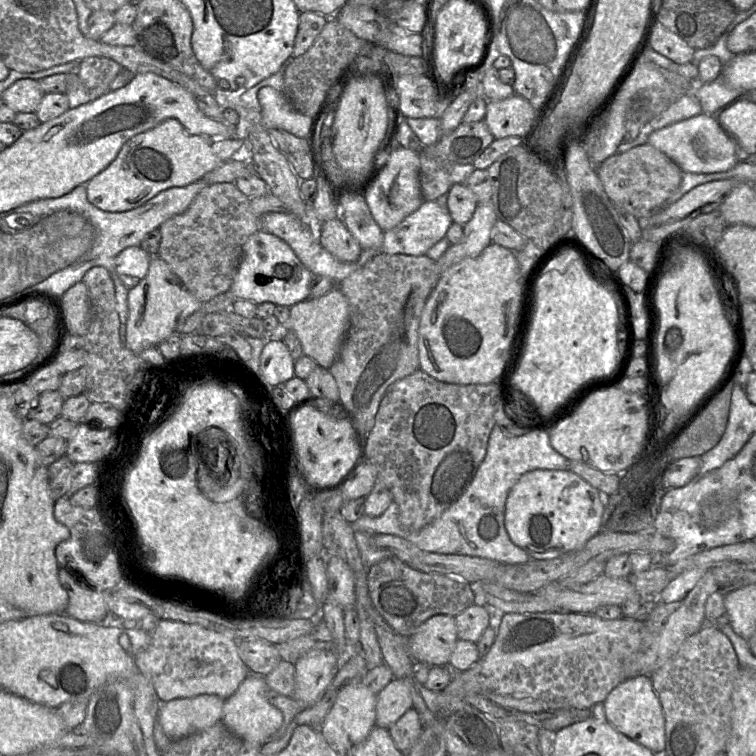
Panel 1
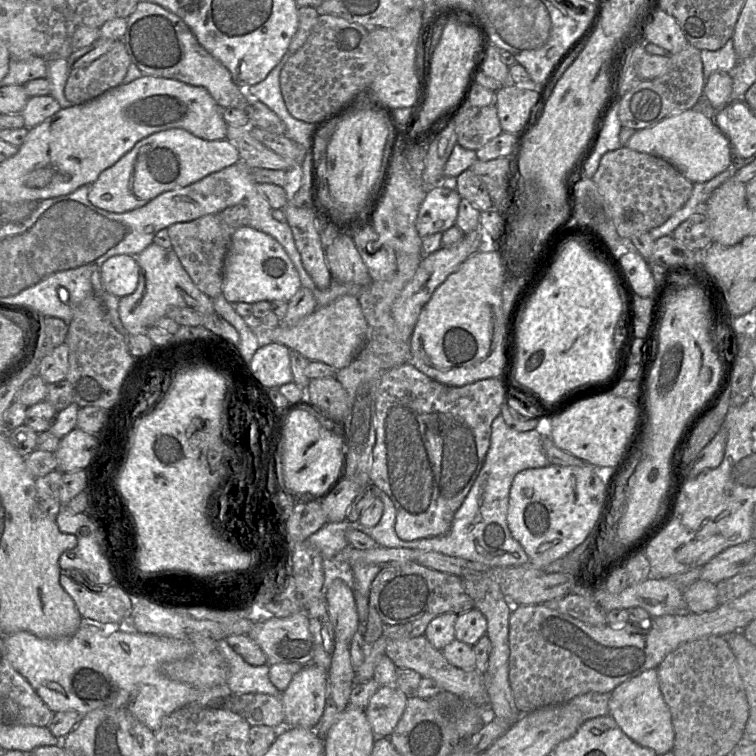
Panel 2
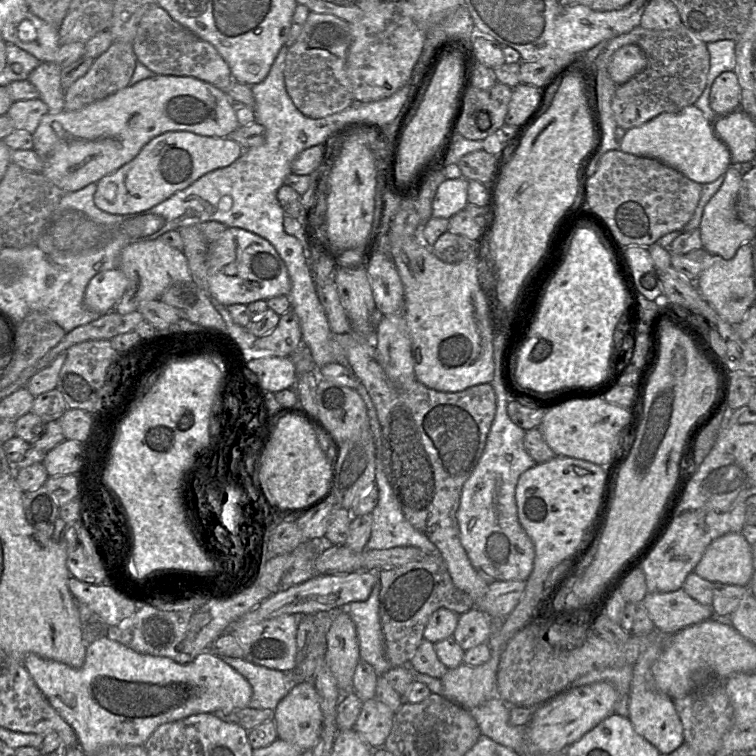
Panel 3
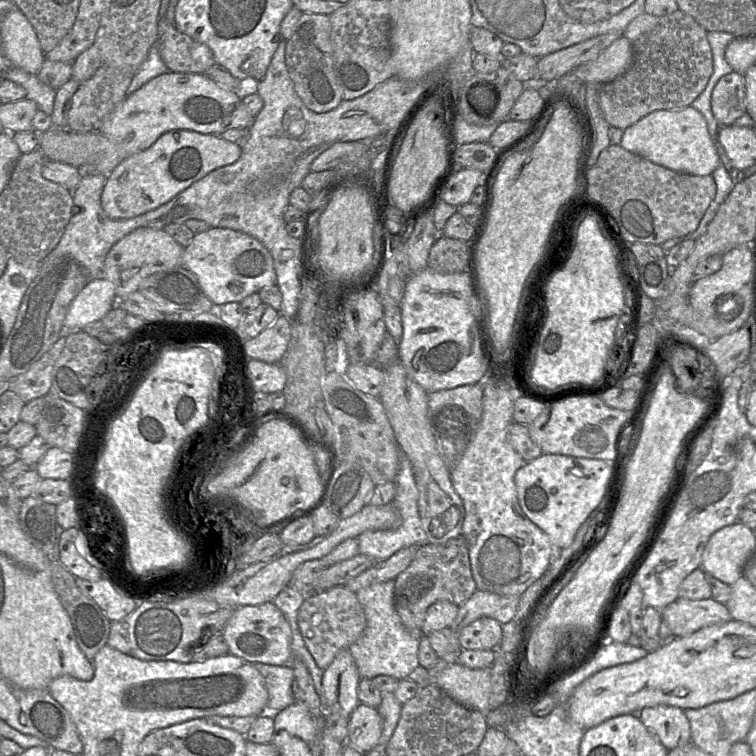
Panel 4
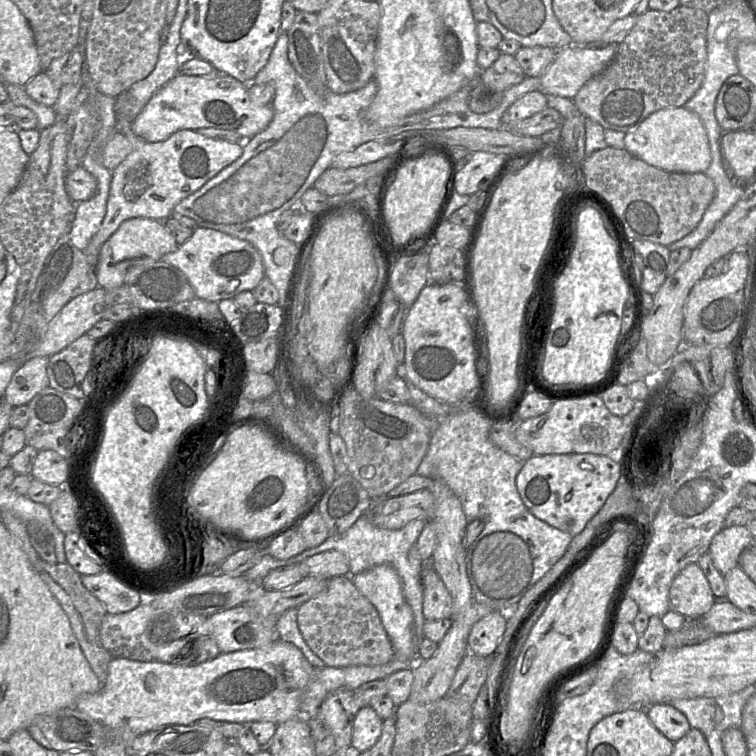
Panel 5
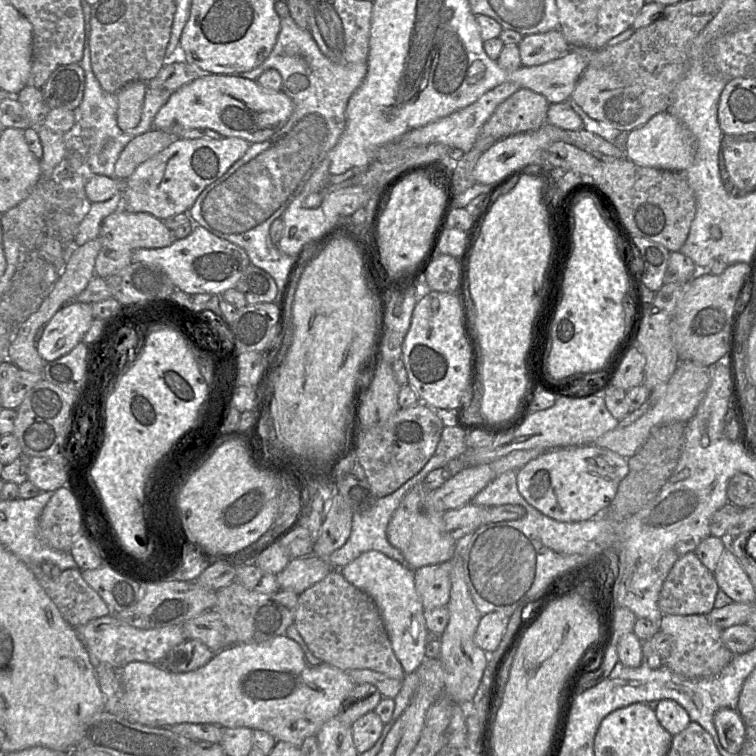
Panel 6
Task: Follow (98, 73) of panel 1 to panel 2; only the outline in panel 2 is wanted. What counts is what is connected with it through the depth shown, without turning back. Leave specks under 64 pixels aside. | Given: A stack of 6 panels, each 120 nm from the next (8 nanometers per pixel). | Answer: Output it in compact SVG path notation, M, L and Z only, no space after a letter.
M123 41L90 64L70 70L64 93L74 105L95 99L122 84L131 59Z

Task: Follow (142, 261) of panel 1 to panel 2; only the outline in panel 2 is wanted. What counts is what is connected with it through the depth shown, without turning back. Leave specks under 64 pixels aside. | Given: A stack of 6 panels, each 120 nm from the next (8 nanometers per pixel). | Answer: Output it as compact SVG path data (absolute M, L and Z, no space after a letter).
M126 254L112 256L103 263L100 275L107 292L118 298L130 295L139 281L136 257Z

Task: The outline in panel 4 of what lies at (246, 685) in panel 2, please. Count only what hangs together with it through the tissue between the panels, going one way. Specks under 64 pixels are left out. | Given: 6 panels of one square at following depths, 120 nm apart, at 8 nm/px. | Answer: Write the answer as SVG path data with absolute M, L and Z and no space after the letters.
M254 662L264 679L268 693L266 712L275 713L295 702L292 693L293 668L291 665L273 666Z

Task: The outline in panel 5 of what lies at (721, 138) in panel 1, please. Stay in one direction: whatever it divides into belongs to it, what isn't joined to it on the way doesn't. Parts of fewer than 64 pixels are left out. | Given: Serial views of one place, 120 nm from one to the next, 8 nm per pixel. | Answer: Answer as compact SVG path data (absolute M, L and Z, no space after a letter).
M685 107L663 108L650 114L636 129L626 132L625 149L647 164L675 173L705 172L712 156L700 117Z

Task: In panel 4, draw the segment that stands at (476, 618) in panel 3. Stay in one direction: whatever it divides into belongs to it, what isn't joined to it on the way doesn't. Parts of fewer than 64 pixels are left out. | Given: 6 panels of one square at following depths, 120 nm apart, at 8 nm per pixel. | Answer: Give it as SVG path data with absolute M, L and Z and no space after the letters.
M480 617L462 629L459 641L462 649L493 650L503 636L503 624L494 618Z

